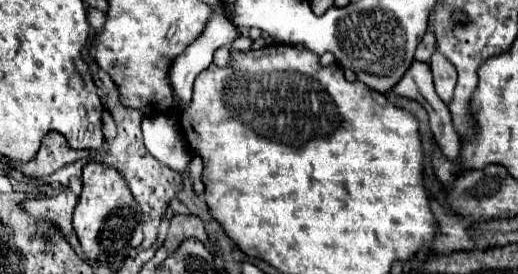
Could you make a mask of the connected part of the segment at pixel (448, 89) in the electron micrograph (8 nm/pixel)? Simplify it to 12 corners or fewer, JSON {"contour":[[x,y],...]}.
{"contour":[[434,53],[430,69],[436,93],[450,103],[456,87],[456,69]]}

